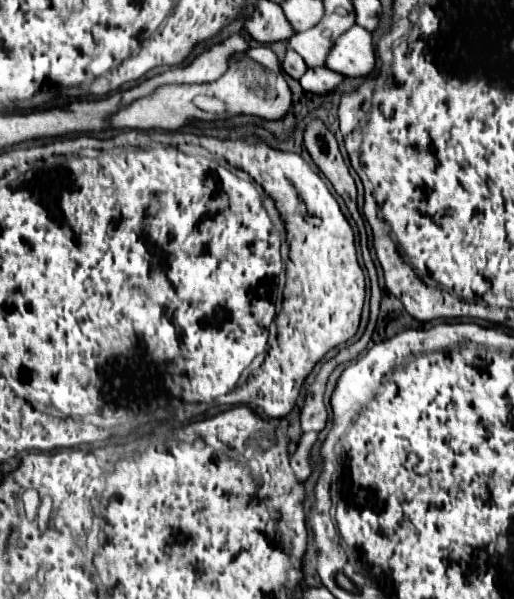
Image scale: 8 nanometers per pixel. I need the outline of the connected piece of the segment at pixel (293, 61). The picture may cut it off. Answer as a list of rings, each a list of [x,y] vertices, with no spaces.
[[[288,49],[286,51],[286,59],[282,61],[282,69],[292,77],[292,79],[300,79],[304,73],[306,73],[306,63],[304,59],[294,51],[294,49]]]

